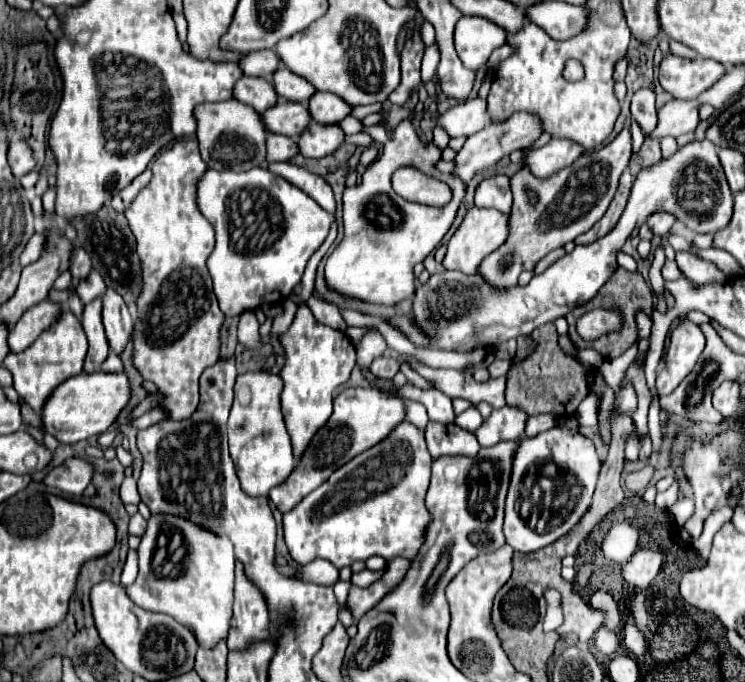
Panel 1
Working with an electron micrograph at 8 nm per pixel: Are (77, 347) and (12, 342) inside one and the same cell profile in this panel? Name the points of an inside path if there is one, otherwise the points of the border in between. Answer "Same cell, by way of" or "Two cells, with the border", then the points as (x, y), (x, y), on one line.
Two cells, with the border (9, 353), (19, 353), (31, 346), (43, 330), (49, 329), (49, 326), (57, 319), (57, 316), (64, 307)

